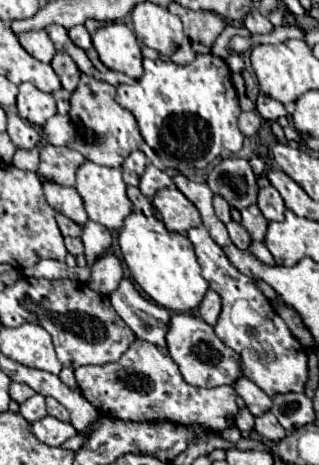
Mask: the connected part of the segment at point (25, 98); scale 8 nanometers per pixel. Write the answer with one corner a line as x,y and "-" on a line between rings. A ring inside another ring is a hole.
31,82
19,84
17,108
19,108
21,118
25,118
25,120
29,120
31,124
37,124
37,126
43,126
57,112
53,94
39,90

